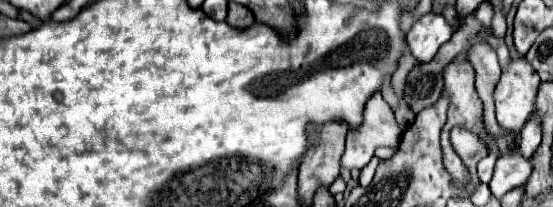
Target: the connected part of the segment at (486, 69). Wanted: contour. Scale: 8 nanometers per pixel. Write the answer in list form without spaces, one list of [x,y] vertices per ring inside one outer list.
[[[480,42],[468,50],[468,60],[472,60],[472,66],[476,68],[476,90],[478,90],[478,96],[484,100],[486,128],[498,136],[498,132],[502,132],[502,128],[498,126],[498,122],[494,118],[494,100],[492,100],[494,84],[500,78],[498,56],[488,44]]]

